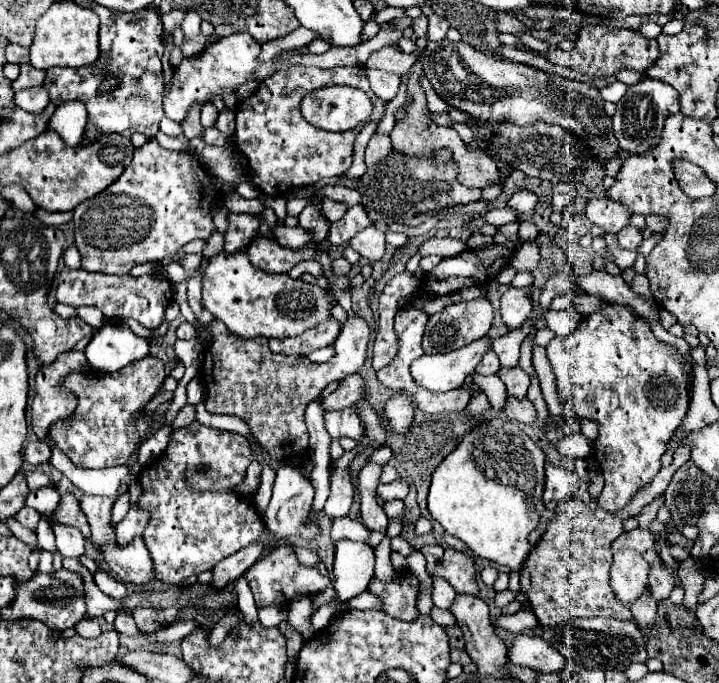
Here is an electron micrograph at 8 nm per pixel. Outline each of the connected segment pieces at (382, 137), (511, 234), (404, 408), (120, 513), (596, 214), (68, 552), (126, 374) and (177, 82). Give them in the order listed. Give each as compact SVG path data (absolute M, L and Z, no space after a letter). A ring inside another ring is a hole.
M374 132L370 142L368 142L368 146L366 146L366 164L368 166L376 164L380 158L390 154L390 148L392 148L390 134L378 134L378 132Z
M510 222L510 224L498 226L498 232L494 236L494 244L506 244L506 242L512 242L514 238L518 238L518 224Z
M394 394L392 400L388 400L384 414L392 432L404 432L408 430L408 422L412 422L414 406L404 394Z
M125 492L118 500L116 501L116 504L114 504L112 508L112 524L113 526L116 526L124 516L126 516L128 510L129 510L129 492Z
M592 200L586 206L586 216L592 224L604 228L610 234L616 234L618 230L628 226L632 212L616 200Z
M54 524L54 534L56 534L56 550L62 556L70 556L70 558L84 556L84 552L86 552L84 538L76 528Z
M142 358L118 370L116 374L70 374L66 378L66 388L74 390L78 396L78 406L68 420L60 420L50 428L54 444L70 456L70 460L80 468L106 468L126 464L134 454L136 444L144 440L150 428L150 416L144 416L144 406L160 392L166 378L164 362L160 358ZM138 416L138 422L132 418Z
M232 34L226 38L220 38L218 42L210 44L196 60L186 58L174 72L174 80L170 82L170 90L164 96L164 112L170 120L182 122L194 102L210 102L214 96L222 96L222 92L234 92L240 84L246 80L262 82L264 78L272 76L274 68L278 68L278 60L272 62L260 62L262 44L258 44L250 34Z

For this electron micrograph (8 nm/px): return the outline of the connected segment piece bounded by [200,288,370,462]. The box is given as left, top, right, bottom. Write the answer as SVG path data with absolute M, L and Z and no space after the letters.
M334 288L332 290L338 304L344 306L344 310L348 312L348 322L342 328L340 336L334 342L336 348L336 356L324 364L312 364L306 356L294 356L284 354L272 354L268 348L268 340L264 338L252 338L252 340L244 340L244 338L236 338L232 332L228 332L226 326L222 326L220 320L212 322L212 348L206 348L204 354L204 366L202 366L202 374L200 378L206 382L206 410L212 414L230 414L230 416L238 416L242 418L248 428L250 434L258 440L258 444L268 452L268 456L276 462L282 460L292 460L292 458L302 458L308 454L308 430L304 424L304 410L310 402L320 398L320 392L330 384L330 382L340 382L344 380L348 374L354 374L362 368L364 360L366 360L366 346L368 346L368 338L370 338L370 328L368 324L356 316L350 308L350 290L340 290Z

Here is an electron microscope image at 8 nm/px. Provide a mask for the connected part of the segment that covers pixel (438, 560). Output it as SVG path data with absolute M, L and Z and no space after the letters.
M442 544L424 546L422 548L426 556L426 570L428 574L436 578L444 578L456 594L472 594L478 596L480 588L476 582L476 568L468 554L452 550Z

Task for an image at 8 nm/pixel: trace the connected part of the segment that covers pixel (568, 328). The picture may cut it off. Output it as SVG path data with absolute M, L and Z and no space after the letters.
M572 308L572 310L548 310L546 312L546 328L550 328L556 336L568 336L576 326L580 324L582 316Z

